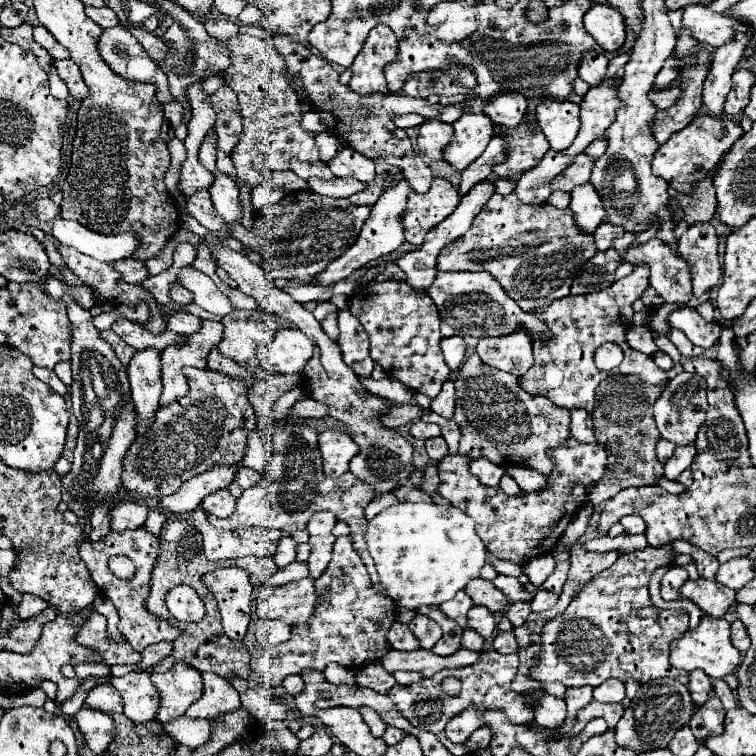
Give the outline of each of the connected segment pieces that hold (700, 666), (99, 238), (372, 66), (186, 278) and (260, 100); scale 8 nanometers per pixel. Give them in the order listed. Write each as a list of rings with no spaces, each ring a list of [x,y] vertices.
[[[704,616],[698,628],[688,630],[680,640],[676,640],[672,644],[670,662],[676,668],[682,668],[686,672],[704,670],[710,678],[722,678],[726,674],[736,672],[736,668],[740,664],[740,652],[730,642],[730,622],[726,622],[724,618]]]
[[[62,218],[54,220],[52,236],[56,238],[58,244],[76,248],[78,252],[92,256],[96,260],[102,260],[102,262],[130,258],[140,242],[138,234],[134,234],[134,232],[126,232],[126,234],[118,234],[118,236],[104,236],[104,234],[84,228],[82,224],[68,222]]]
[[[376,26],[368,34],[360,54],[356,56],[352,68],[350,88],[358,94],[388,92],[384,82],[384,64],[396,60],[398,40],[388,26]]]
[[[186,266],[180,270],[180,280],[182,280],[182,286],[194,294],[194,302],[200,308],[204,308],[212,314],[218,314],[218,316],[228,316],[236,310],[236,306],[230,302],[230,298],[226,294],[222,294],[218,290],[218,286],[206,274]]]
[[[232,36],[220,40],[230,52],[232,64],[222,74],[226,84],[236,92],[240,114],[242,114],[242,134],[230,154],[238,178],[250,188],[256,188],[264,180],[266,170],[288,170],[290,160],[298,158],[302,162],[318,162],[318,148],[314,144],[314,134],[300,128],[300,100],[296,92],[288,86],[284,74],[284,60],[276,52],[270,40],[260,40],[252,36]]]

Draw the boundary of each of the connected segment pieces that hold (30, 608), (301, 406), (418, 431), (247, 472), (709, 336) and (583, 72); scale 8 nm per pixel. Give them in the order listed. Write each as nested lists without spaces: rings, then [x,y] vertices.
[[[26,593],[22,598],[22,602],[20,602],[20,606],[18,606],[18,610],[16,610],[16,616],[22,618],[22,620],[28,620],[28,618],[40,614],[46,606],[48,606],[48,602],[44,602],[42,598]]]
[[[306,396],[302,400],[298,400],[298,404],[294,406],[294,416],[298,416],[298,418],[322,418],[326,414],[328,414],[326,404],[306,398]]]
[[[418,420],[416,424],[412,424],[410,434],[412,434],[414,438],[428,440],[428,438],[432,438],[432,436],[440,436],[440,426],[438,426],[438,424],[426,424],[426,422]]]
[[[240,466],[238,472],[236,472],[236,476],[234,476],[234,480],[232,480],[232,484],[228,486],[228,490],[230,490],[230,494],[232,494],[234,498],[240,498],[240,494],[242,494],[246,488],[254,486],[258,480],[260,480],[260,474],[258,474],[258,472],[254,472],[254,470],[246,468],[246,466]]]
[[[694,308],[674,310],[670,314],[668,322],[670,322],[672,328],[682,330],[692,344],[702,346],[704,350],[712,348],[718,342],[720,324],[718,322],[706,322]]]
[[[586,52],[578,68],[580,78],[588,86],[600,86],[606,78],[606,70],[608,70],[608,58],[600,52]]]

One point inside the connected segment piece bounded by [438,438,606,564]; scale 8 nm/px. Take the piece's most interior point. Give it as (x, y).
(516, 529)

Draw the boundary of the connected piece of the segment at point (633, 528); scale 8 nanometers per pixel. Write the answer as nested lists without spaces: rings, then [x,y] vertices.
[[[622,516],[620,524],[624,526],[624,530],[628,534],[642,534],[646,530],[646,524],[644,524],[644,520],[640,516]]]

